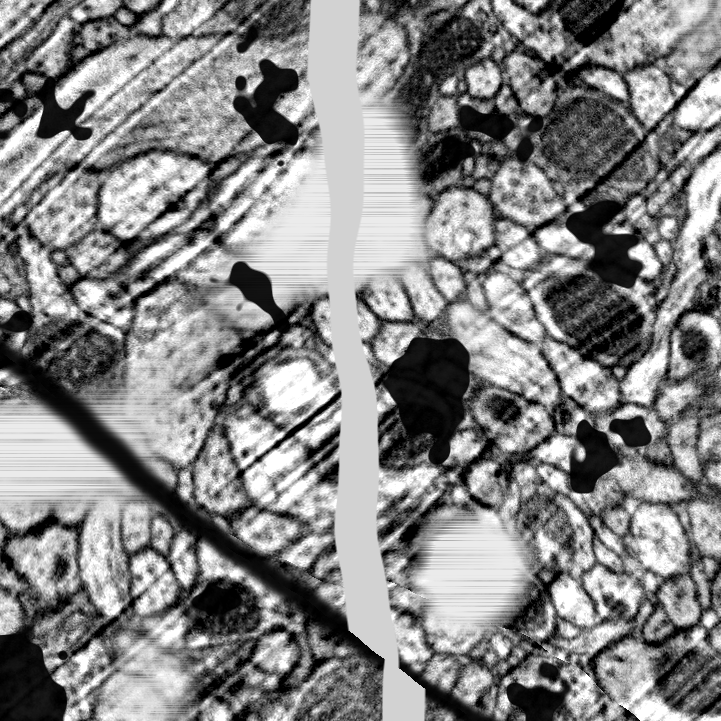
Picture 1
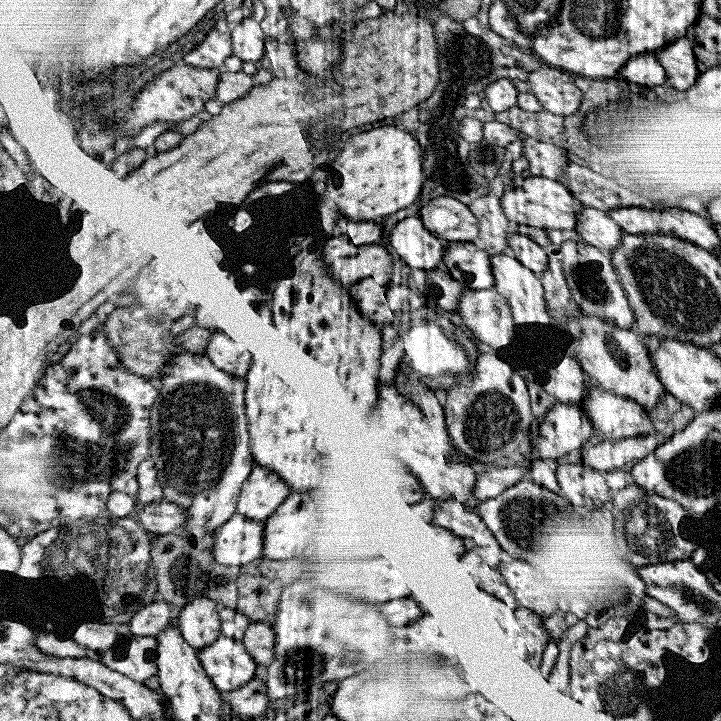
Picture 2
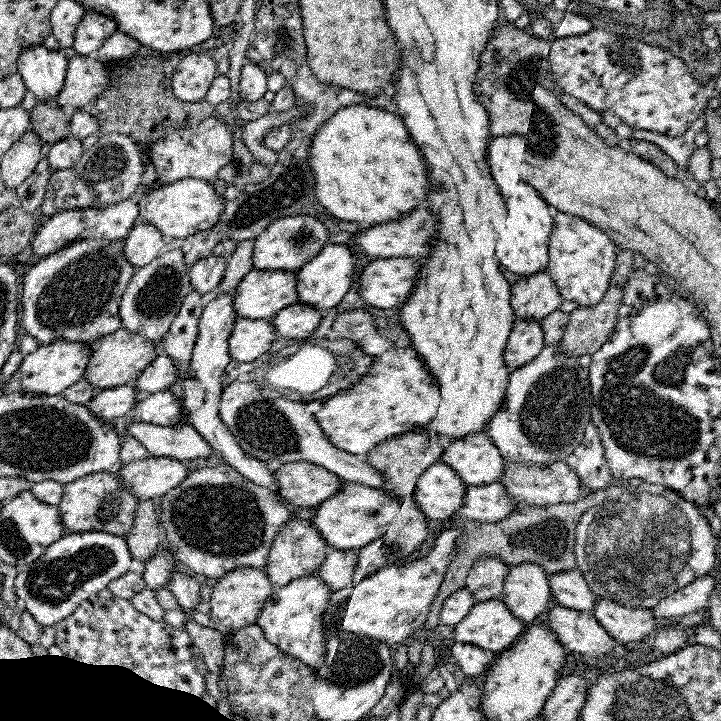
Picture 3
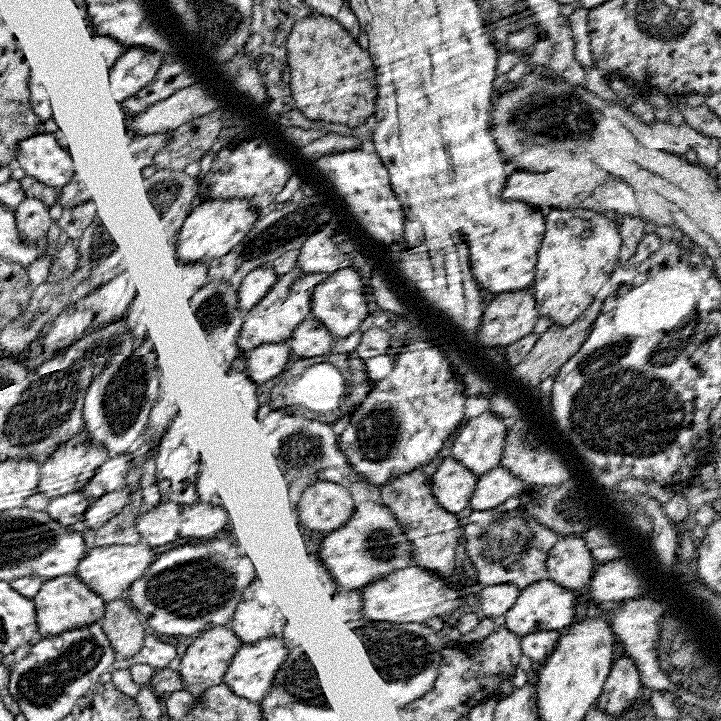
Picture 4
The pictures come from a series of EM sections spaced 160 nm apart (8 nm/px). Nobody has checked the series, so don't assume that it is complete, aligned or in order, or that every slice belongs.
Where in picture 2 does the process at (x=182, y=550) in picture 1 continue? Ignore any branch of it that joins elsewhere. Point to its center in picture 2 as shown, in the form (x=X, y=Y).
(x=258, y=638)

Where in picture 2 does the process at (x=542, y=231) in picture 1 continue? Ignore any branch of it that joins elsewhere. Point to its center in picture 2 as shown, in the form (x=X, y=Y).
(x=680, y=224)

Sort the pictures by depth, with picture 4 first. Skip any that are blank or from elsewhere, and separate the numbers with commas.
4, 3, 2, 1

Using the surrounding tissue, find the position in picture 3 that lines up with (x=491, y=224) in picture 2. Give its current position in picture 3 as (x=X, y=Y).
(x=255, y=240)

